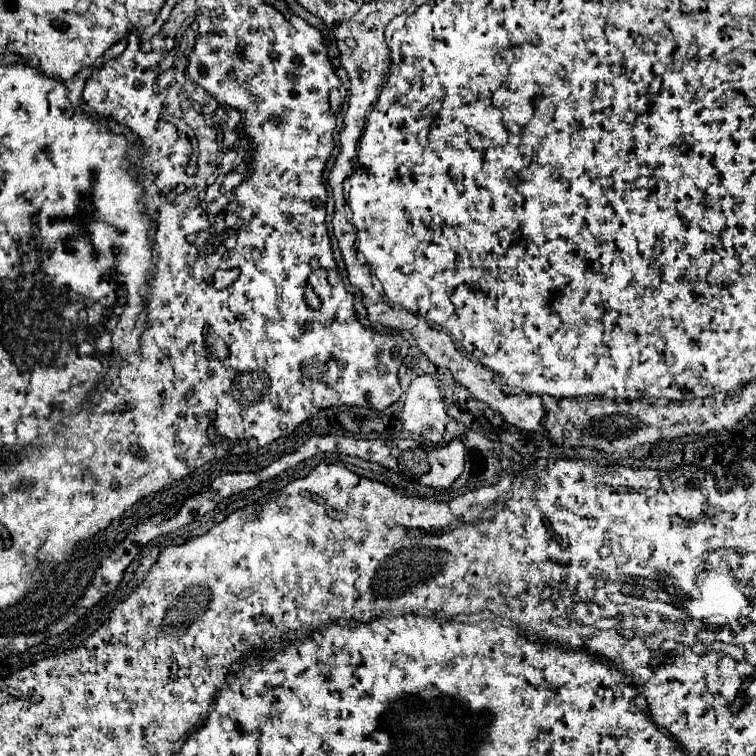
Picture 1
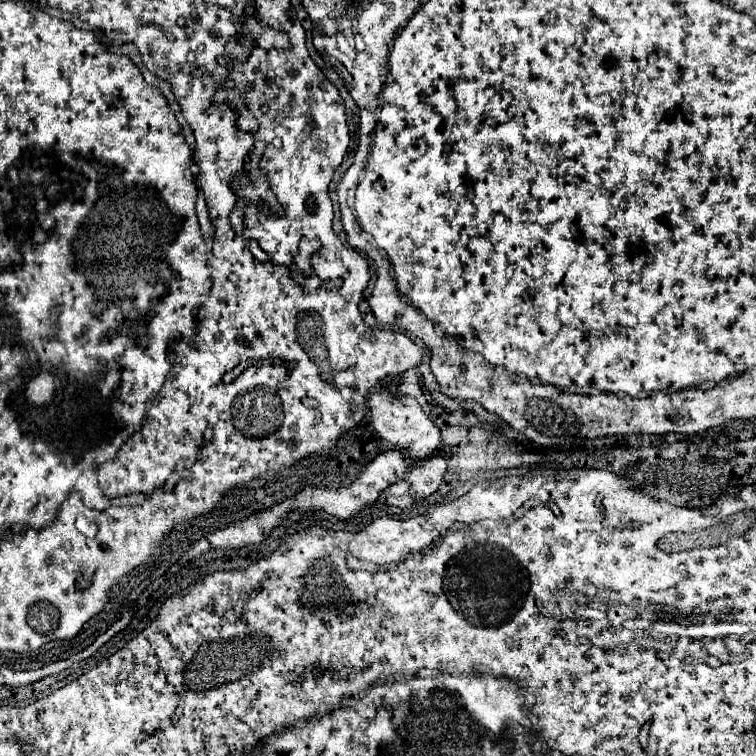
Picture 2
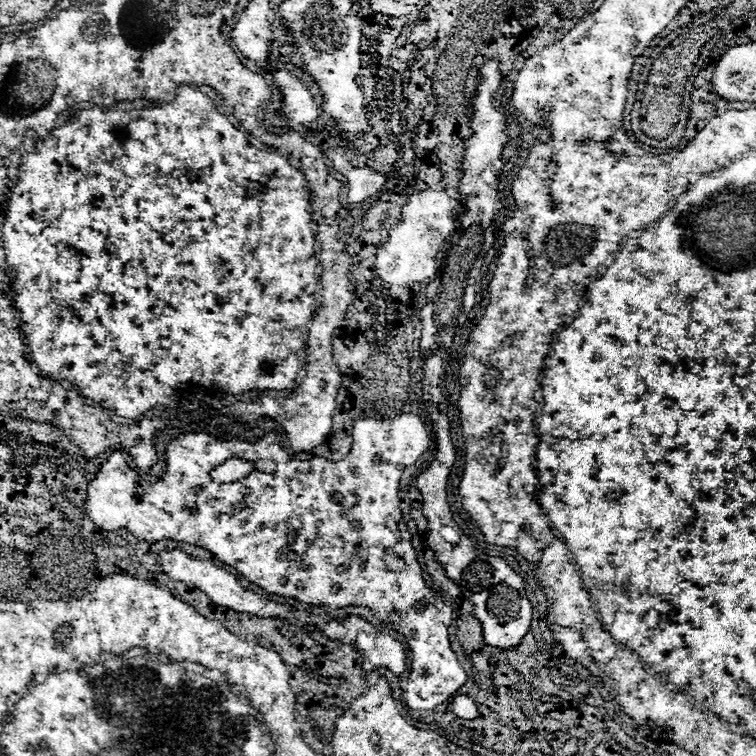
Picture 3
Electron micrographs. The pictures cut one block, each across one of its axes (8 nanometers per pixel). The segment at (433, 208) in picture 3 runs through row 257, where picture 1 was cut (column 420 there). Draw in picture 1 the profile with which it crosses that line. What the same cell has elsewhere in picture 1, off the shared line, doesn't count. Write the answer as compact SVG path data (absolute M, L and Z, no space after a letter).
M426 374L412 380L400 414L406 432L422 436L434 444L442 440L444 428L450 420L444 408L444 394L436 382L438 374Z

